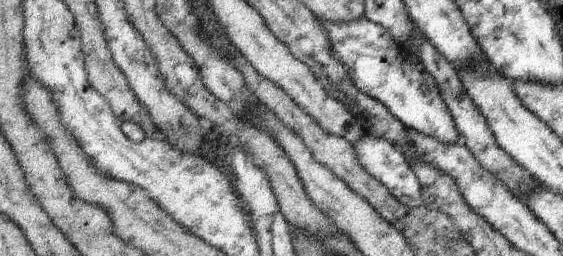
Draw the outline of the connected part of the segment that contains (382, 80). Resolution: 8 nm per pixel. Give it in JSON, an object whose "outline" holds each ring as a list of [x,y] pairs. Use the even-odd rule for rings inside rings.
{"outline":[[[362,17],[353,21],[330,22],[322,21],[326,31],[332,54],[345,66],[354,86],[364,94],[370,95],[386,106],[386,108],[408,129],[432,135],[440,142],[458,143],[462,138],[456,128],[453,116],[441,97],[435,78],[425,69],[416,53],[404,50],[392,35],[374,21]]]}

